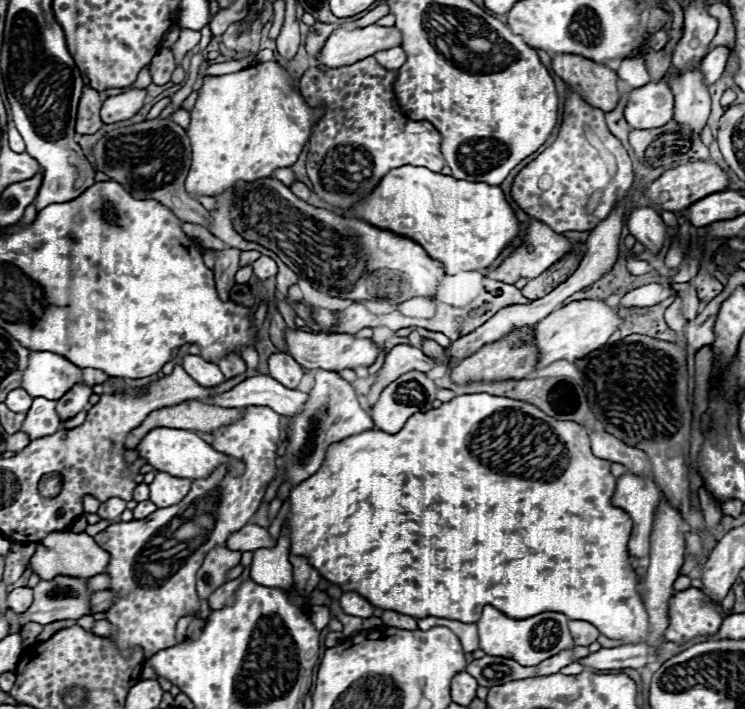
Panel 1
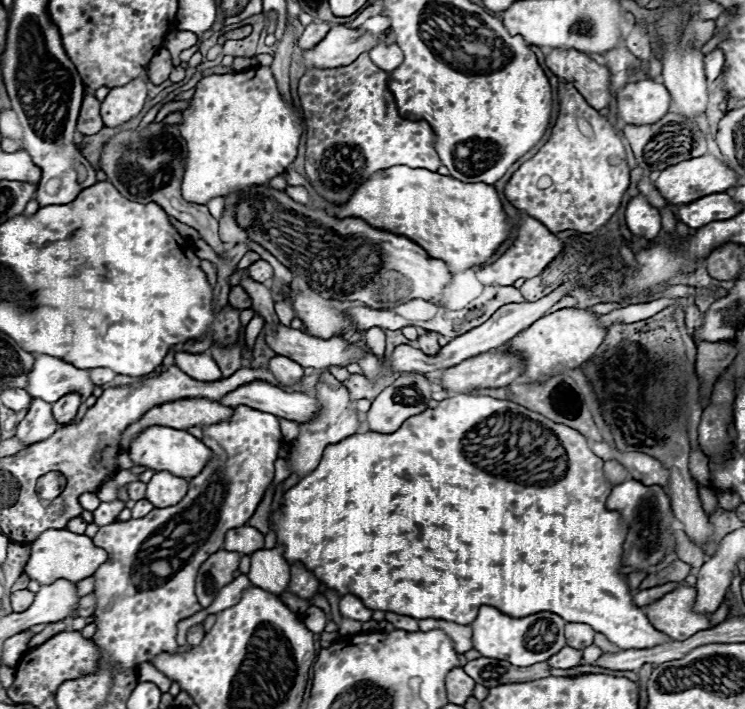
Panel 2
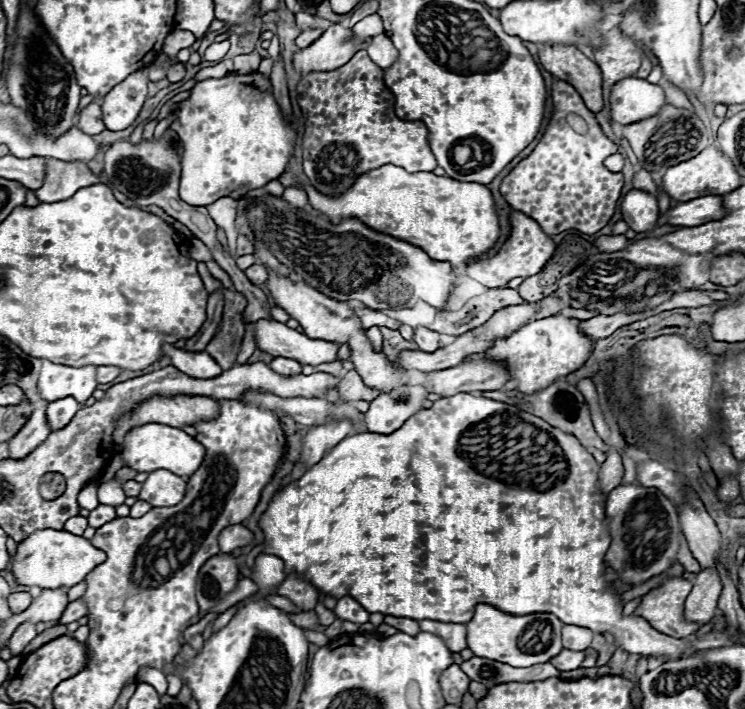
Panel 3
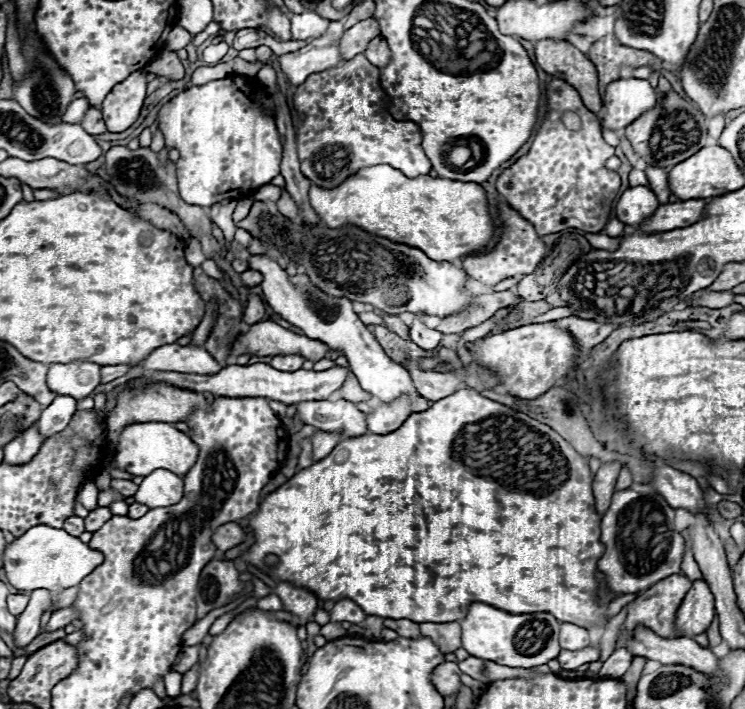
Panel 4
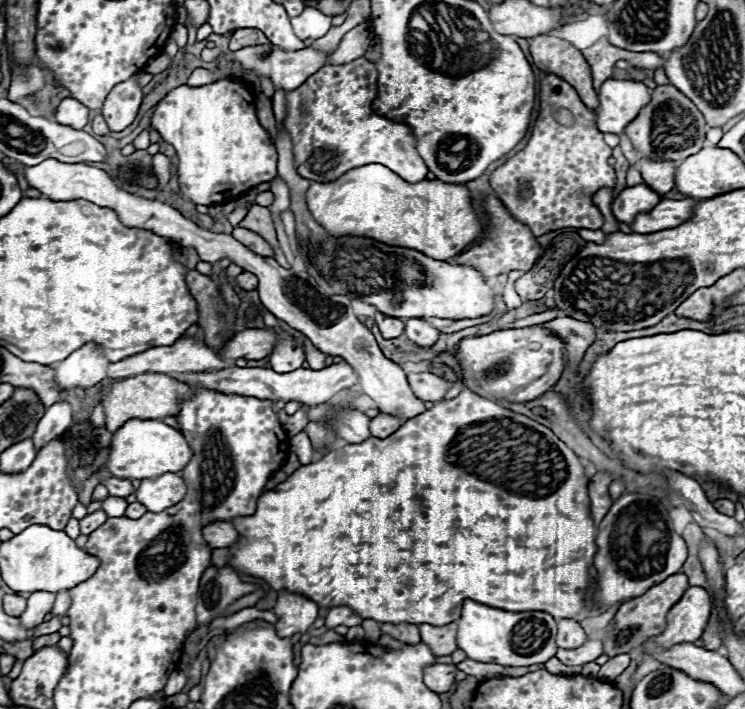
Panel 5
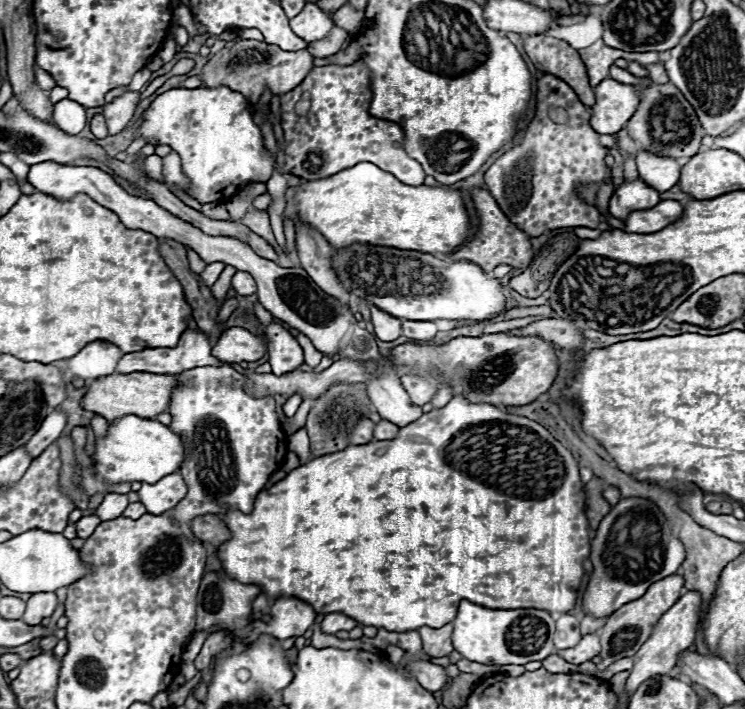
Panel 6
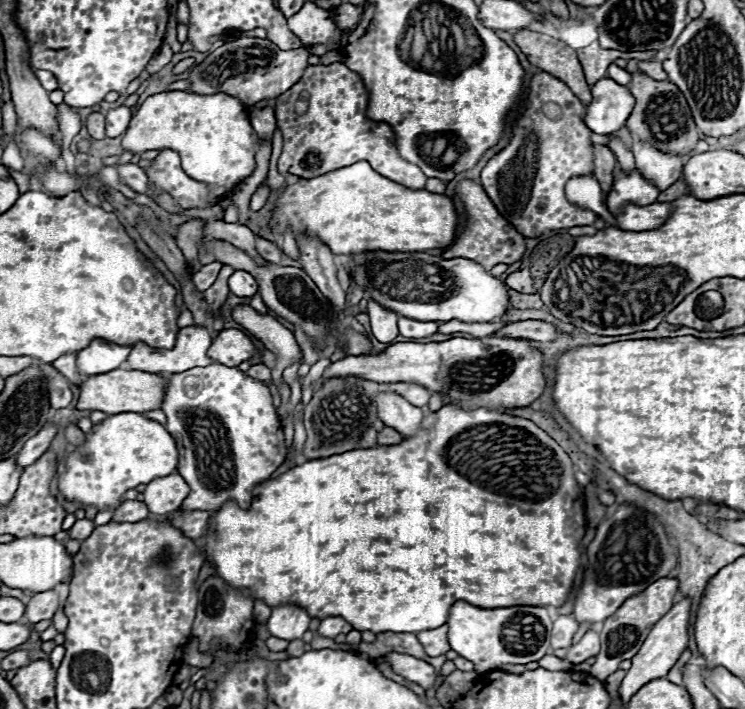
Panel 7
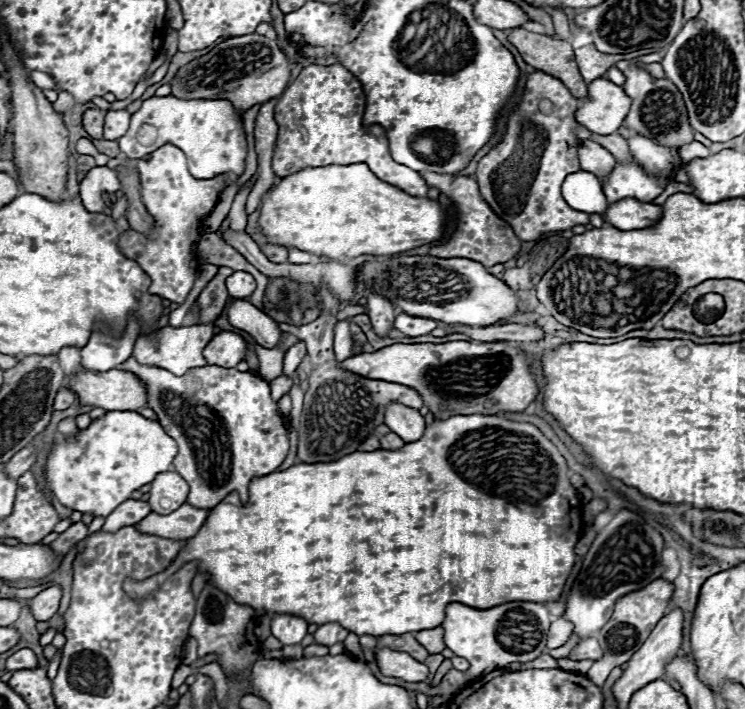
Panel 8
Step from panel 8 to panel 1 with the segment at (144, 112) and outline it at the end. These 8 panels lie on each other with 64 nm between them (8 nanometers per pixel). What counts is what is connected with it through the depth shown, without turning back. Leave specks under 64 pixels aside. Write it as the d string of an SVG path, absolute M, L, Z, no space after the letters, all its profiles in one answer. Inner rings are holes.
M270 60L258 62L240 72L206 76L198 100L190 110L190 118L188 138L192 142L192 168L186 178L186 190L190 194L198 192L204 196L214 196L240 180L252 182L272 176L272 172L278 168L292 166L308 142L312 126L322 118L322 108L310 108L300 90L294 86L290 72L276 60Z

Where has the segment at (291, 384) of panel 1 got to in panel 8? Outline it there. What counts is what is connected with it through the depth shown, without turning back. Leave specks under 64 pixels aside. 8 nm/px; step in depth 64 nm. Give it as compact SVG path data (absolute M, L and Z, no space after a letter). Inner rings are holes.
M236 300L230 304L228 320L232 326L246 330L264 348L276 348L282 342L284 332L280 330L278 322L246 300Z

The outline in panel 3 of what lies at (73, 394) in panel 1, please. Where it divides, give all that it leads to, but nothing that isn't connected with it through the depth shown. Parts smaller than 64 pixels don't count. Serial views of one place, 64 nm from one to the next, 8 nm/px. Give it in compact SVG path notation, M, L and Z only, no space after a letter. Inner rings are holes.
M66 396L62 400L54 400L54 402L48 404L46 420L48 420L52 430L60 430L60 428L64 428L74 418L74 414L78 410L80 410L78 402L72 396Z

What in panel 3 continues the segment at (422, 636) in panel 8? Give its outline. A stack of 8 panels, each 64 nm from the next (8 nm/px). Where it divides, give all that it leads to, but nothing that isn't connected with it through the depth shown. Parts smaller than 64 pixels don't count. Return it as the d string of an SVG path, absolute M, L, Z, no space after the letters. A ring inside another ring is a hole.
M420 620L420 630L438 634L452 652L462 652L466 648L466 626L464 624Z

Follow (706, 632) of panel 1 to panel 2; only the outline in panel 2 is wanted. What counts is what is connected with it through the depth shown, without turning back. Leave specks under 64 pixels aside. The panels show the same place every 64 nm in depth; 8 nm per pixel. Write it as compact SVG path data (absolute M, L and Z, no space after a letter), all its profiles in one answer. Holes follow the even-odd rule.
M682 586L668 592L660 600L648 604L646 614L654 628L664 632L672 640L682 642L700 630L712 628L712 622L706 616L694 612L692 606L694 606L694 586Z

